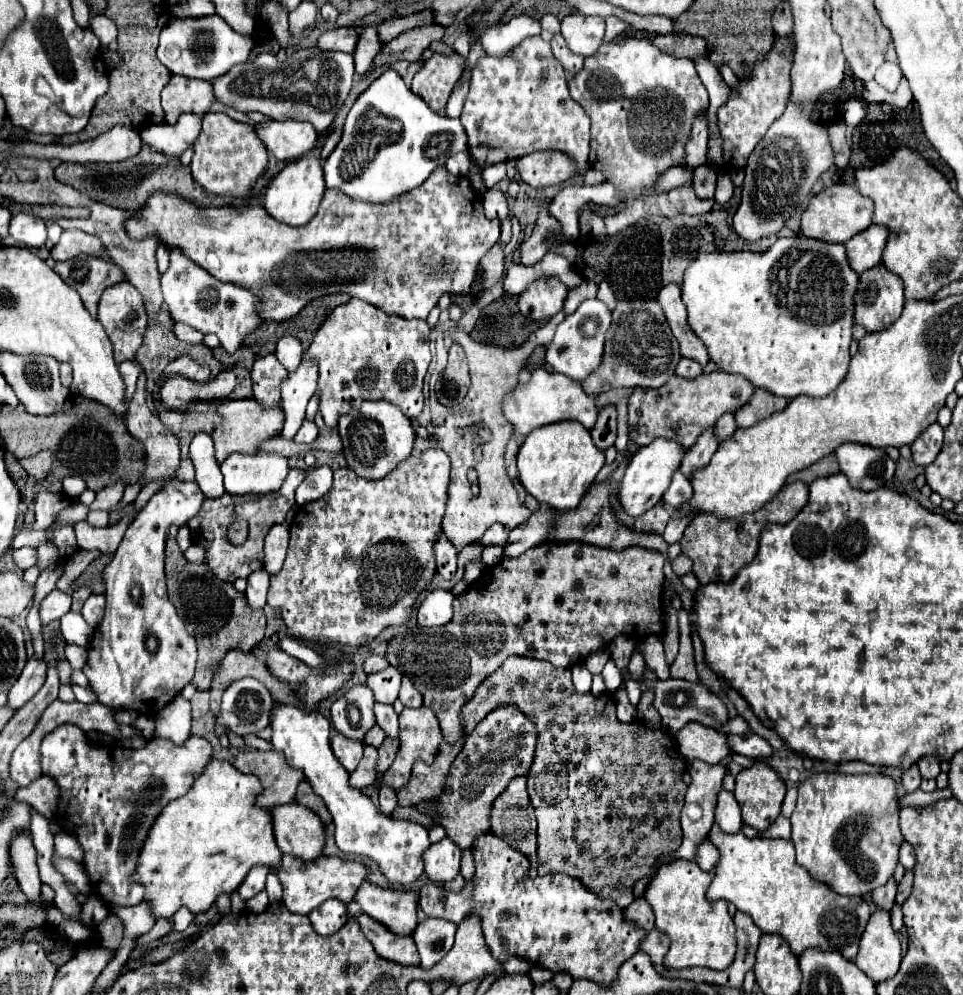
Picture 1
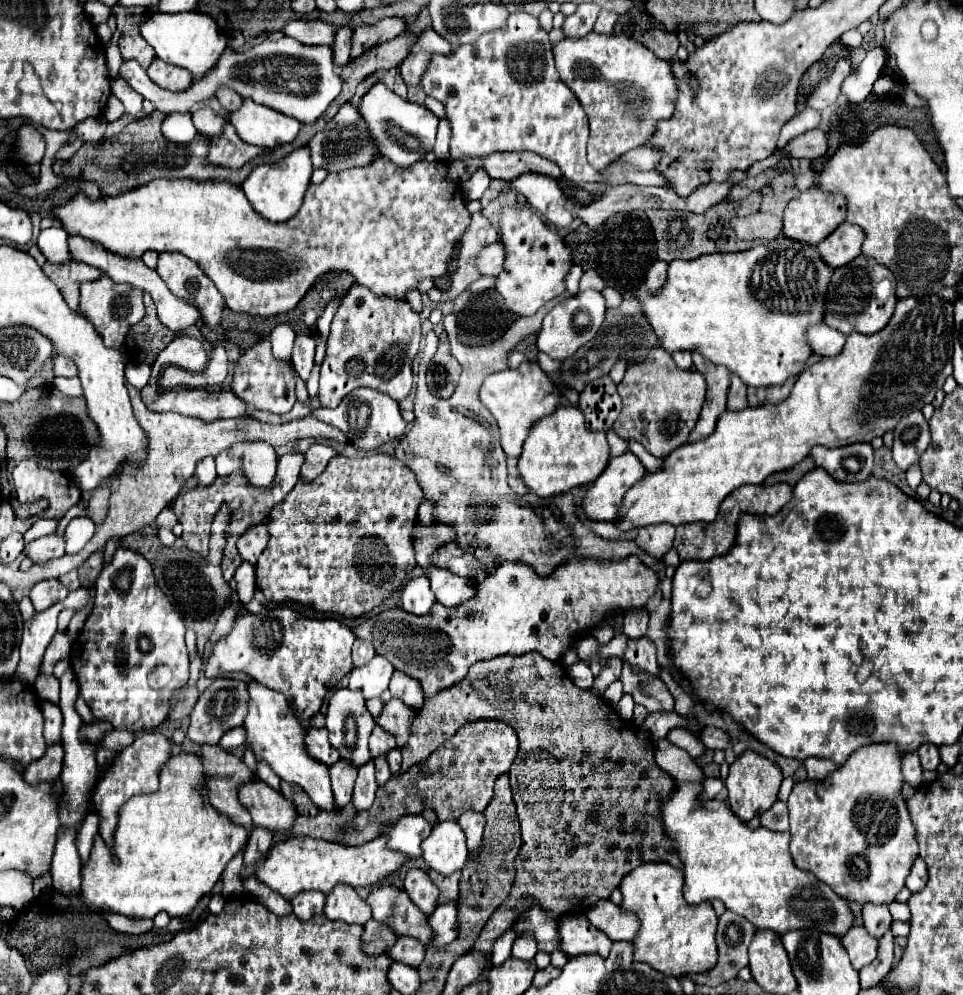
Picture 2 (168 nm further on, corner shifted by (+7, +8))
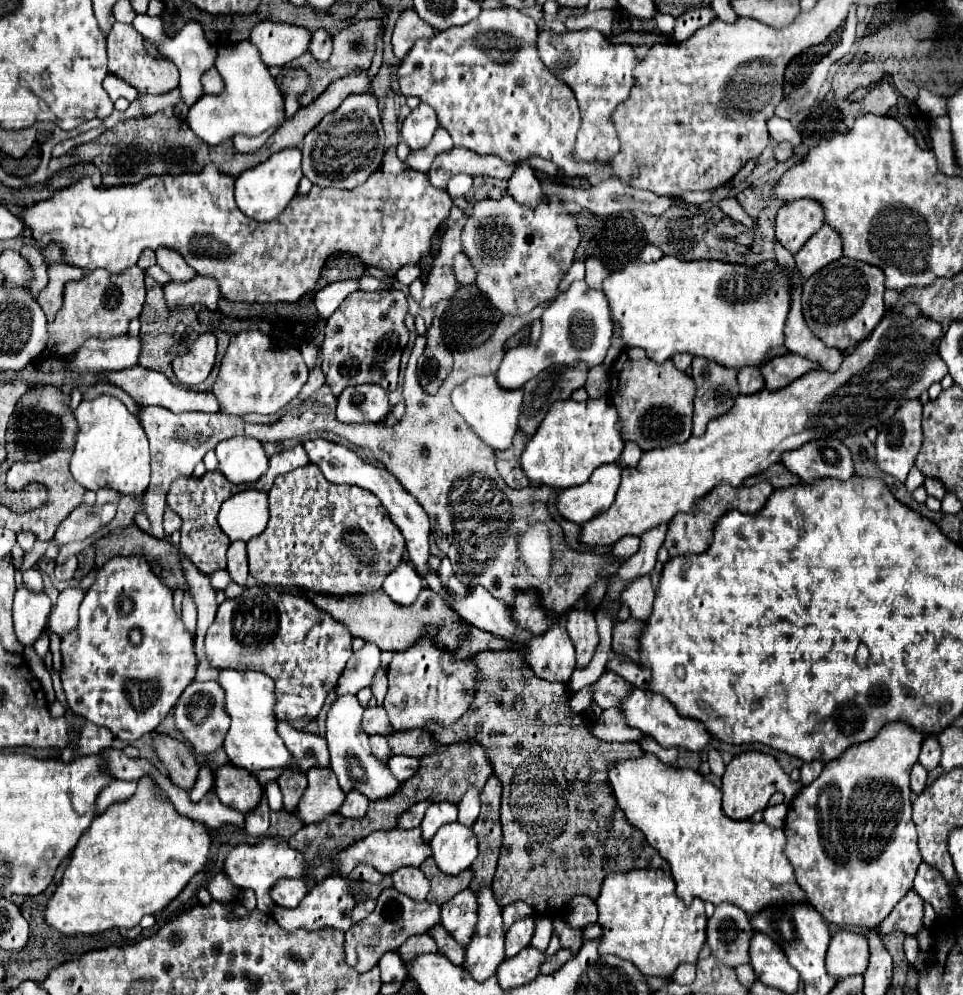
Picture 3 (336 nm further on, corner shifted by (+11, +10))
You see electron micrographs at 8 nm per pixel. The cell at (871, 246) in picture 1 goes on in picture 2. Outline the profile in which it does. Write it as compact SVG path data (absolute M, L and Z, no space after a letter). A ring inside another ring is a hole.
M841 223L827 239L823 239L817 247L821 257L831 267L841 267L849 263L849 259L861 255L861 243L865 241L865 233L861 227L853 223Z

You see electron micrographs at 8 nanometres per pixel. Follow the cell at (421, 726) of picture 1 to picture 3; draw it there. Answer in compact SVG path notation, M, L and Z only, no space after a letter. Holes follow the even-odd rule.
M367 707L363 713L363 721L361 721L361 729L367 735L385 735L389 731L389 717L387 711L383 707Z

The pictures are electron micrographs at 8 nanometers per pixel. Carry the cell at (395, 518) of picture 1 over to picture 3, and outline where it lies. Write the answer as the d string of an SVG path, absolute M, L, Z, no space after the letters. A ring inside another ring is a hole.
M313 463L275 479L269 491L269 511L271 519L267 529L247 543L249 573L259 583L305 587L325 595L355 595L381 589L385 577L399 565L403 557L403 535L397 525L391 525L381 501L357 485L329 483Z

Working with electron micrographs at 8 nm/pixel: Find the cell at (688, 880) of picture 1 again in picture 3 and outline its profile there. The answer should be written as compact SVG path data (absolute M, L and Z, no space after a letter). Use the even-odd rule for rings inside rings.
M639 869L629 873L609 873L605 881L601 883L601 893L595 899L599 919L597 923L603 927L603 933L599 937L599 953L609 953L615 957L621 957L625 961L631 961L641 969L645 975L655 977L671 977L679 963L695 963L699 957L699 951L705 941L705 909L703 901L695 899L695 903L685 905L677 893L675 893L675 881L665 871L657 869Z

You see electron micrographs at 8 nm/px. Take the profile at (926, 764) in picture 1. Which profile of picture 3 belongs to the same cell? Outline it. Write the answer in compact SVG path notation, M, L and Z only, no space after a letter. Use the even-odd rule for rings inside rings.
M929 735L925 741L923 741L923 747L921 747L921 755L919 755L919 763L927 769L927 771L933 771L941 761L941 745L937 741L935 735Z

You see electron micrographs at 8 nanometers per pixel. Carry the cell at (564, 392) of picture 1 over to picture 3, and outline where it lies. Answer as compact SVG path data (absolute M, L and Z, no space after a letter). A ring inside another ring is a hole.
M495 375L469 377L451 393L453 409L481 437L481 441L485 441L485 445L493 449L507 449L511 445L517 433L517 417L521 413L521 399L523 399L523 389L515 389L515 391L501 389L495 381Z

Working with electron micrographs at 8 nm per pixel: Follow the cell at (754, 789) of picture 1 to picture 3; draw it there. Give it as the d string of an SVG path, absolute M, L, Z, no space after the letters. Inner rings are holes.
M745 751L737 755L723 773L723 813L729 819L749 819L755 811L763 811L767 807L769 797L779 789L785 795L785 805L797 795L797 791L803 787L801 781L791 781L789 775L779 767L777 759L767 753L759 751Z

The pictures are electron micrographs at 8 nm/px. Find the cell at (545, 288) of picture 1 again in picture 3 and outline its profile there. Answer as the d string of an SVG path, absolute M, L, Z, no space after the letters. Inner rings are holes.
M507 191L501 199L477 201L467 213L467 221L461 231L461 247L469 257L473 269L477 269L475 285L489 297L489 301L507 315L525 315L541 303L549 303L557 297L557 285L573 263L575 249L579 247L581 235L575 215L569 215L561 197L543 195L537 207L517 203Z

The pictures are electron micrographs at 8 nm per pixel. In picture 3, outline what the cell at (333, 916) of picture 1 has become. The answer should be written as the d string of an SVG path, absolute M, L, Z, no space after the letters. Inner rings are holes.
M285 879L285 881L277 881L277 885L273 885L271 891L271 899L275 905L279 907L297 907L301 903L301 897L305 897L309 891L305 881L299 879Z

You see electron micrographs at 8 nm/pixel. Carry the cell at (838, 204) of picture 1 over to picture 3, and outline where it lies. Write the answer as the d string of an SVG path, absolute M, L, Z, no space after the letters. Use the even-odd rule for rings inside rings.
M793 201L777 213L775 239L789 251L797 253L811 235L823 227L823 209L817 201Z

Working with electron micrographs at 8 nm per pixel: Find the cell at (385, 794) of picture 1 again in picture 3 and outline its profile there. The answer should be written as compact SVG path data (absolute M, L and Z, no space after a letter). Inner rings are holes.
M371 735L369 743L371 743L371 749L373 749L373 755L379 757L379 761L387 761L389 759L391 751L389 751L389 743L387 743L385 735Z

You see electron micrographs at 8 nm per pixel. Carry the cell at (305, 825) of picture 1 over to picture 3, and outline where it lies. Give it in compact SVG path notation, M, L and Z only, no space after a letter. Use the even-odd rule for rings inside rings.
M227 763L217 767L213 775L215 775L213 791L217 793L223 805L233 807L241 813L249 813L259 805L257 801L261 801L263 787L259 785L257 777L247 769Z

